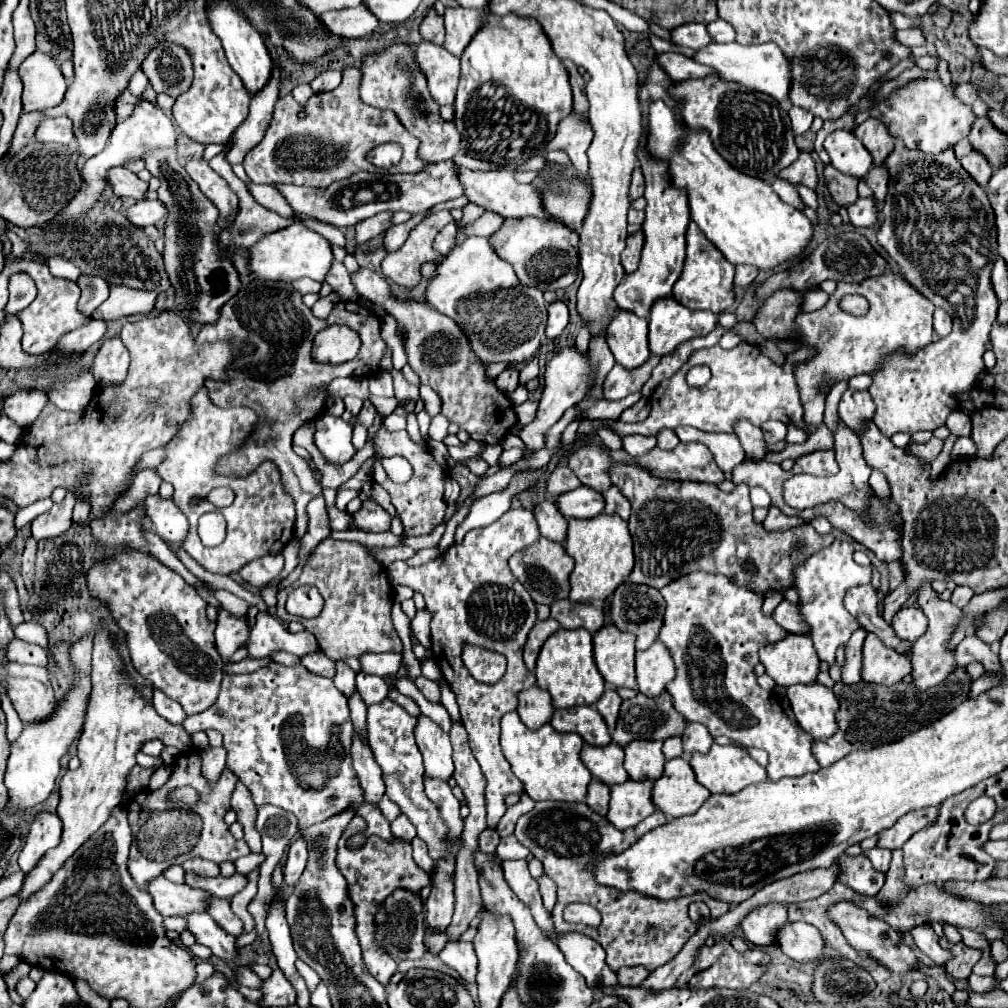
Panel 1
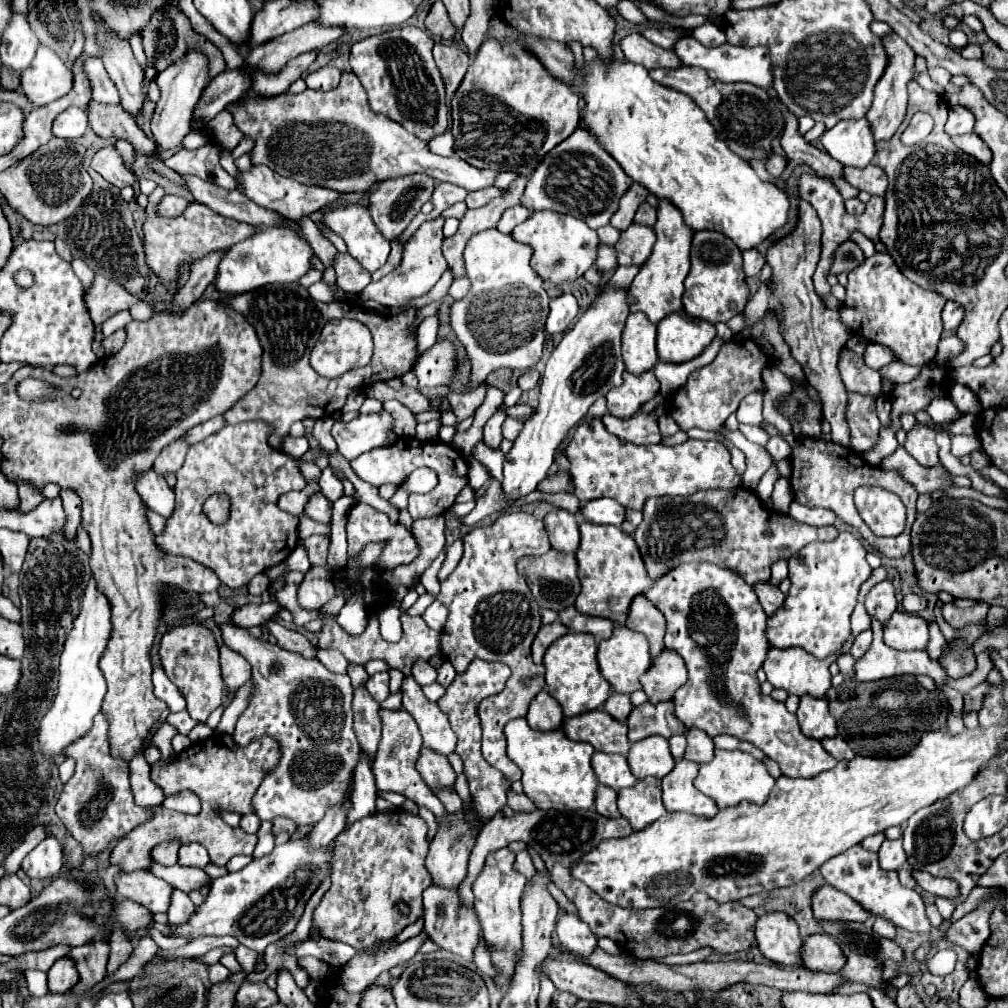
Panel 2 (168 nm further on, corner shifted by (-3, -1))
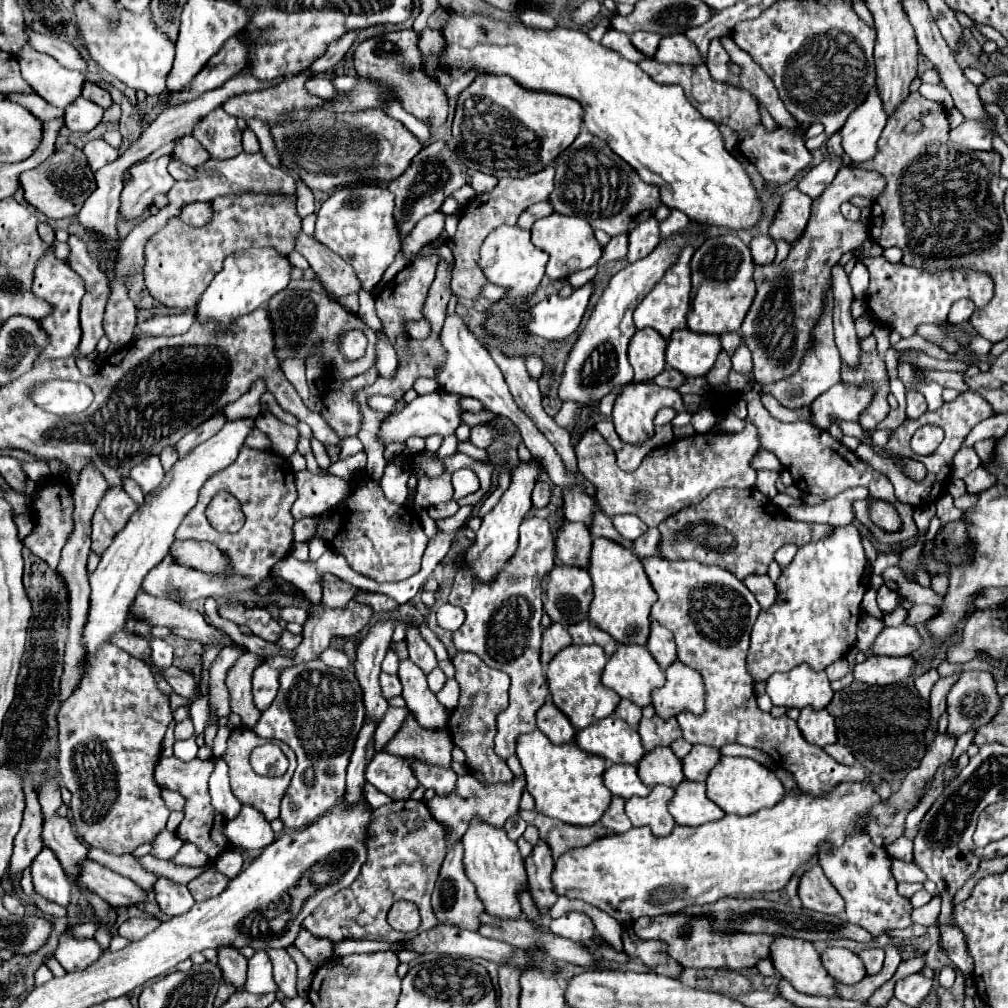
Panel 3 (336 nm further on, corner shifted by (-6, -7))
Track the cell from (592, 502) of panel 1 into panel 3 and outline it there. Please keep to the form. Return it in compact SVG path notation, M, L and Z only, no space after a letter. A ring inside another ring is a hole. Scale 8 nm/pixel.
M615 515L613 517L613 527L617 529L617 533L623 539L629 539L629 541L641 537L647 531L647 525L635 515Z

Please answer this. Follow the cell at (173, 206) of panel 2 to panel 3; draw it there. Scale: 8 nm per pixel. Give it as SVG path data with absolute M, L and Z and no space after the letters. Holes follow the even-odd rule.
M189 203L187 207L183 207L177 219L193 227L203 227L211 219L211 205L209 203Z

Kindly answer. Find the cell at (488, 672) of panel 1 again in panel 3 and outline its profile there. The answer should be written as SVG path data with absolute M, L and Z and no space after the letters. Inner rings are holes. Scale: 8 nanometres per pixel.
M457 653L453 657L455 665L455 679L461 687L461 697L457 707L451 711L449 717L449 733L455 747L459 747L465 753L465 763L485 777L485 783L511 783L513 773L499 759L493 751L493 737L495 737L495 715L507 707L507 691L509 691L509 675L485 665L477 655L471 653Z

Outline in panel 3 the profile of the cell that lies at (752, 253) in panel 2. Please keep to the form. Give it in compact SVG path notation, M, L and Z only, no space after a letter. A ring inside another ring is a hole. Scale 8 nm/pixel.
M759 235L749 245L755 265L767 265L775 259L775 241L769 235Z

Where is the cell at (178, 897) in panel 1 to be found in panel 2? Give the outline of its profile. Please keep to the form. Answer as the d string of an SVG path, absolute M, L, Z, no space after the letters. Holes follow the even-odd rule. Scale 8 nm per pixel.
M148 871L120 873L116 877L116 889L122 899L136 901L144 905L150 913L166 913L170 905L172 885L154 877Z

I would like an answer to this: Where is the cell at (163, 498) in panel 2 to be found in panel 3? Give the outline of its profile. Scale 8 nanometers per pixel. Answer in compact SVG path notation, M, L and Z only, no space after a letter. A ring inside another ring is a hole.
M151 457L145 459L141 465L131 469L131 479L141 487L143 495L149 495L151 491L155 491L159 487L159 483L163 481L163 467L159 463L159 457Z

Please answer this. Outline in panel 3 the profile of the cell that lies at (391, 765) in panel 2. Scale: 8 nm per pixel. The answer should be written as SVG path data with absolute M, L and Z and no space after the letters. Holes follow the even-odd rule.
M387 751L373 755L371 763L367 765L367 783L375 785L381 793L389 795L395 801L407 799L419 787L411 763Z

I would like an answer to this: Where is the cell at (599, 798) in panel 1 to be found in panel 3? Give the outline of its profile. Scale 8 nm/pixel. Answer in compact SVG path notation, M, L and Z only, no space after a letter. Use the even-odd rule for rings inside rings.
M613 797L611 799L611 805L607 807L607 811L603 813L603 819L601 819L601 825L605 829L609 829L613 833L623 833L623 831L633 827L629 817L623 811L623 805L625 805L625 801L621 797Z

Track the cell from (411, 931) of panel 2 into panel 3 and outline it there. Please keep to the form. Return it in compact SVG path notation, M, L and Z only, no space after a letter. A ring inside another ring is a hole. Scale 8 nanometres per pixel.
M257 951L249 959L247 983L245 983L243 989L255 994L277 993L279 991L273 979L271 959L269 959L269 955L265 951Z

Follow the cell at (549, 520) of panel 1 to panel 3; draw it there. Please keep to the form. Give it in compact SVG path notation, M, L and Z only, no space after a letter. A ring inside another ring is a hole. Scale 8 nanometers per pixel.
M565 521L555 533L557 559L565 565L587 567L591 553L591 533L583 523Z

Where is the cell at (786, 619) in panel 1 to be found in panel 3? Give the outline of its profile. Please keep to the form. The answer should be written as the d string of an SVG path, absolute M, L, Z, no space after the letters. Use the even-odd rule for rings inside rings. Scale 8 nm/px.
M751 575L743 583L755 595L755 599L761 605L761 609L769 609L771 605L775 605L775 601L777 601L777 589L775 589L775 585L771 583L771 579L767 575Z

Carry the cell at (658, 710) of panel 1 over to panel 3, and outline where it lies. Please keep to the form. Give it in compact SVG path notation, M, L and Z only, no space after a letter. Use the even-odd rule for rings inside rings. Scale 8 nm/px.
M653 715L651 719L641 719L639 735L641 735L645 751L651 751L659 745L671 745L675 739L679 739L681 727L675 717L661 719L659 715Z

